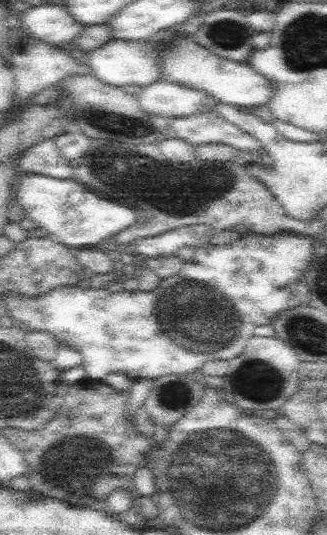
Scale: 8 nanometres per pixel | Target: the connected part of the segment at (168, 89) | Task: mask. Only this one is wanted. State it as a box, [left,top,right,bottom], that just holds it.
[135,79,221,119]

